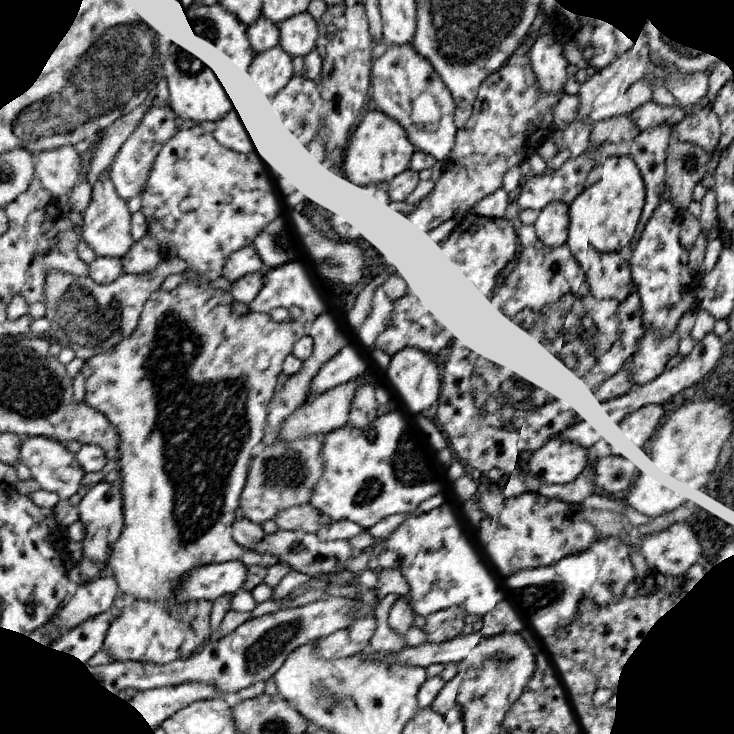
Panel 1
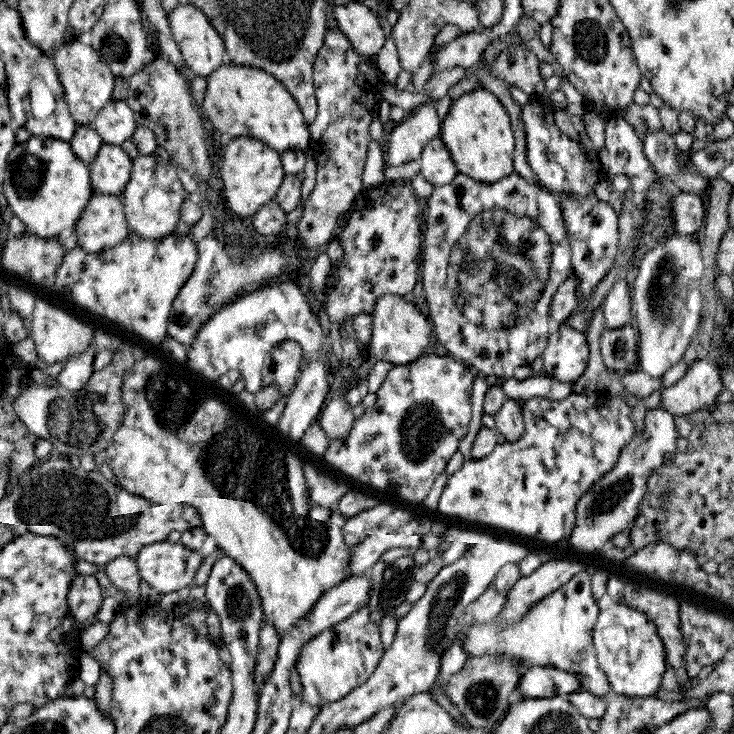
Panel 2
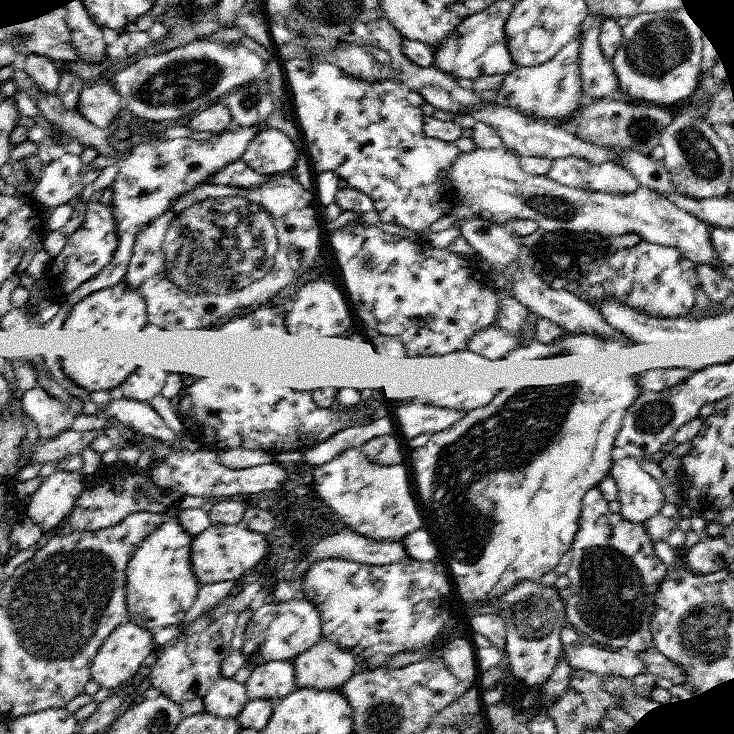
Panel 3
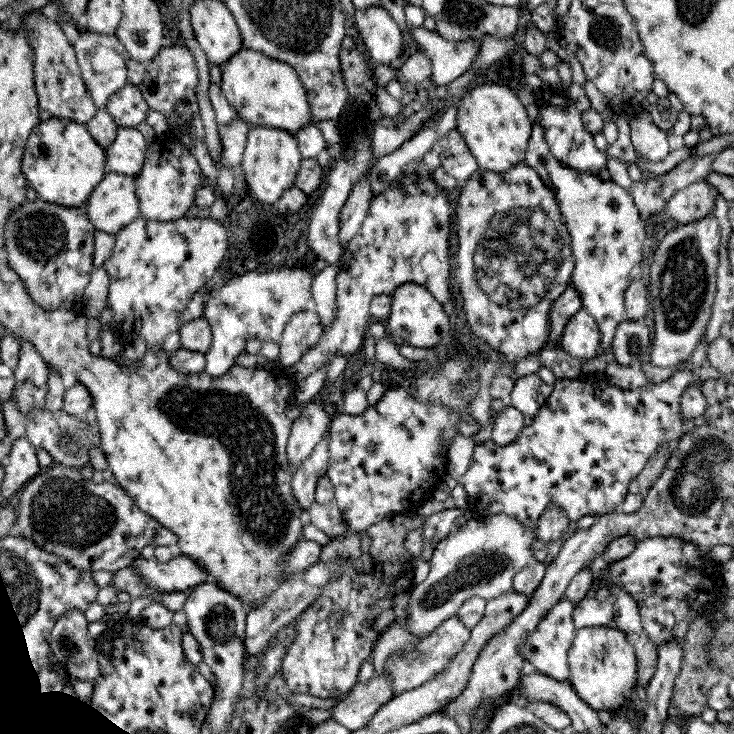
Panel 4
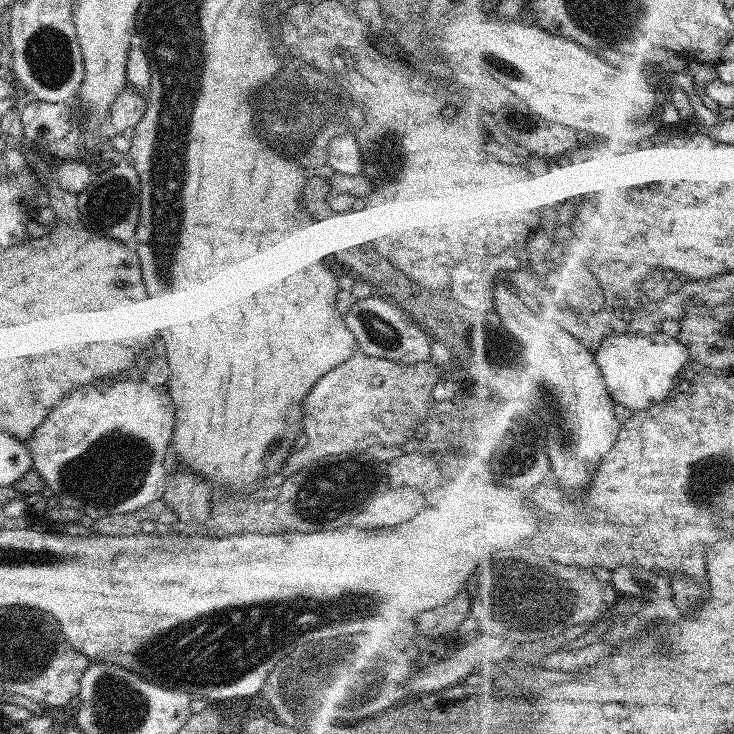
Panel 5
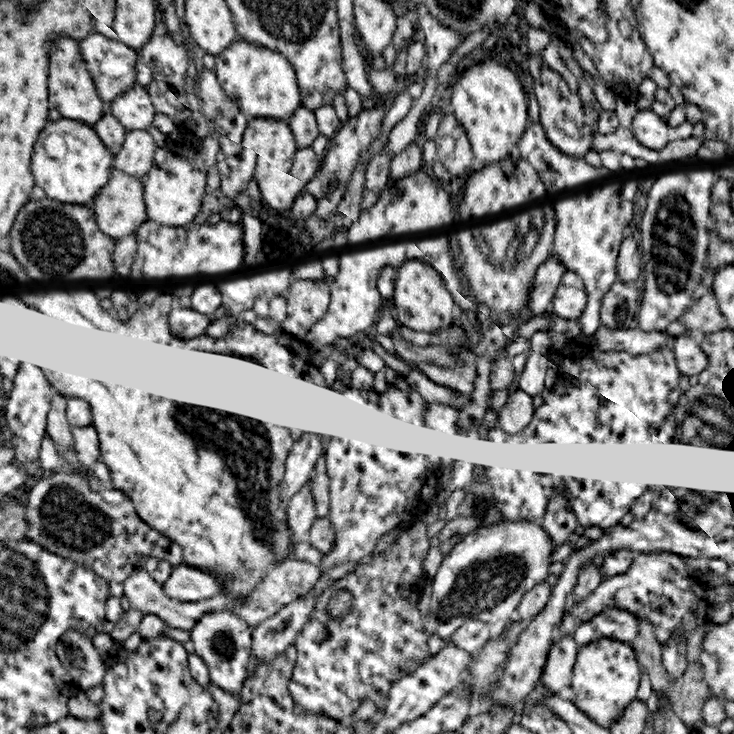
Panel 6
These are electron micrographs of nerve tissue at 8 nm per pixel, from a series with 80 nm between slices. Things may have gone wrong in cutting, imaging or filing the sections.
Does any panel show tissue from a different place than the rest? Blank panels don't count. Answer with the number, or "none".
5

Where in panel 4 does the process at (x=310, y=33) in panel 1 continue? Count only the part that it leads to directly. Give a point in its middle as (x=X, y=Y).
(x=127, y=106)

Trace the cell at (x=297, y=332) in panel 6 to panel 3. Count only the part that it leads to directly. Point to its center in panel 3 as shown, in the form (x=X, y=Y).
(x=387, y=450)

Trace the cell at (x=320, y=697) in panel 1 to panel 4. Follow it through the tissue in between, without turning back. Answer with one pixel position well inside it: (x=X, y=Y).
(x=547, y=648)

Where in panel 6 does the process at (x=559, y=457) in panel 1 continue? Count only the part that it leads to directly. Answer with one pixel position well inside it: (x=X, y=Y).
(x=569, y=299)

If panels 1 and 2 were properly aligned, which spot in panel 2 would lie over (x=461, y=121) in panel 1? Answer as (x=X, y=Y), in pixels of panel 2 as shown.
(x=309, y=107)

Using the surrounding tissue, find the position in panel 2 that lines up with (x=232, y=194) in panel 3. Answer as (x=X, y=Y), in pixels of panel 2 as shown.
(x=539, y=297)

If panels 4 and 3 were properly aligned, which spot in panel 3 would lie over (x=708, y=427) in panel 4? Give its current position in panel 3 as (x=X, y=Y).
(x=276, y=10)

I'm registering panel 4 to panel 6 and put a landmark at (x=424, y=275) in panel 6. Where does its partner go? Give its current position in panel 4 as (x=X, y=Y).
(x=418, y=294)

